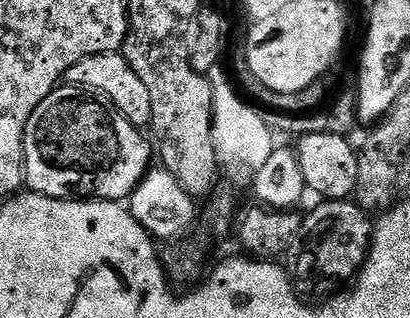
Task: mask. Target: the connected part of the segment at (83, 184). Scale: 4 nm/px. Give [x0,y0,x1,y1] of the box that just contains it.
[22,84,152,202]

